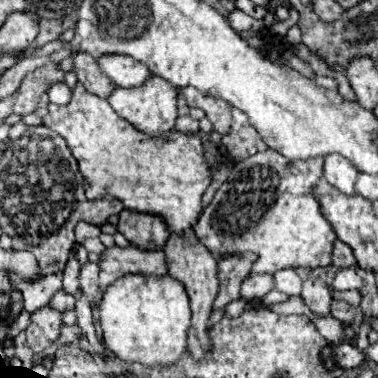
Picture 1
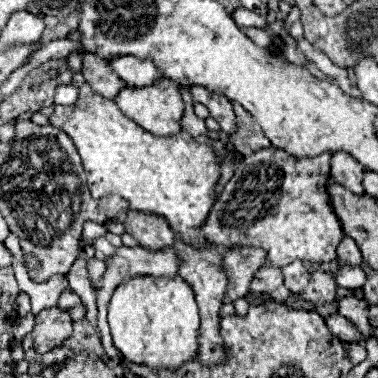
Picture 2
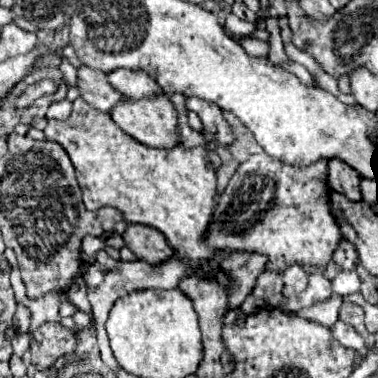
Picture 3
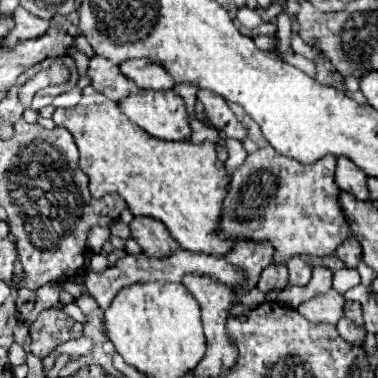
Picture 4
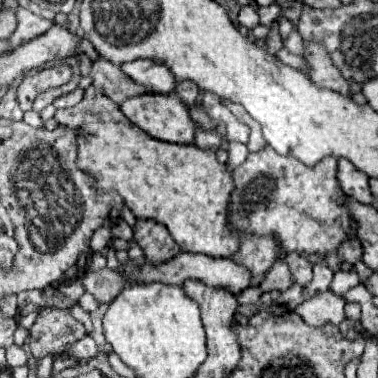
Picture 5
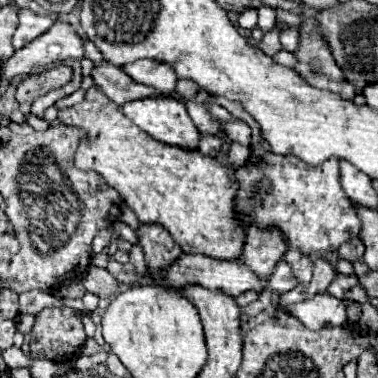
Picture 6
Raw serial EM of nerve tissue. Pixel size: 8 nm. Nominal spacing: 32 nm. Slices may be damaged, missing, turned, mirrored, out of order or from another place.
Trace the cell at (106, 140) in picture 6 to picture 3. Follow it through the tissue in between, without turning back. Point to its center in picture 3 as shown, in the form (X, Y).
(175, 189)

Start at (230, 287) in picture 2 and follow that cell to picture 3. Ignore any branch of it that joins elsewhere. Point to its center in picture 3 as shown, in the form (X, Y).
(243, 267)

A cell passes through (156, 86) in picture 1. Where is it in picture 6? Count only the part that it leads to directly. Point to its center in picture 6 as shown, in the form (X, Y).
(166, 119)

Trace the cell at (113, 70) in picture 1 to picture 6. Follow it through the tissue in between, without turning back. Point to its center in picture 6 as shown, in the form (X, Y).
(145, 72)

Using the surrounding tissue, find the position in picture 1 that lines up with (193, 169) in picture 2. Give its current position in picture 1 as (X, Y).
(188, 172)

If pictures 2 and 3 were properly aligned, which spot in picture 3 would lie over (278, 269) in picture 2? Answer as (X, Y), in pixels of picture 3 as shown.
(275, 275)

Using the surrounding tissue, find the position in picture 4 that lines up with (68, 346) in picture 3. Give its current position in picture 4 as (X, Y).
(68, 333)

